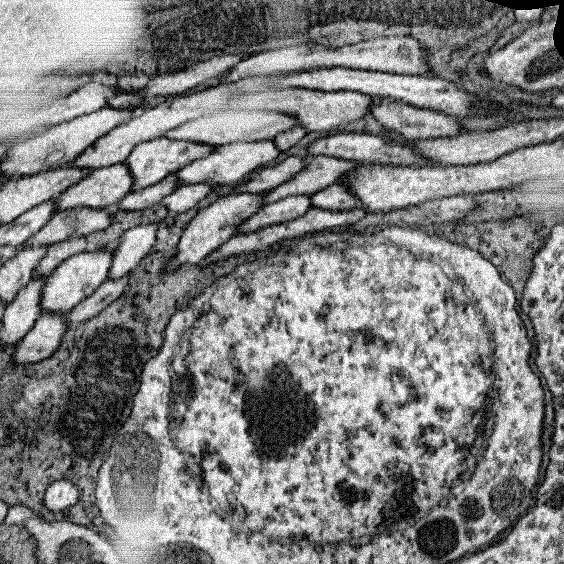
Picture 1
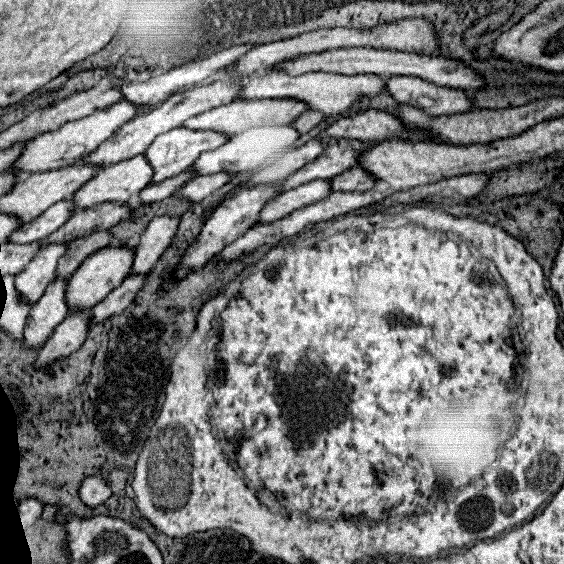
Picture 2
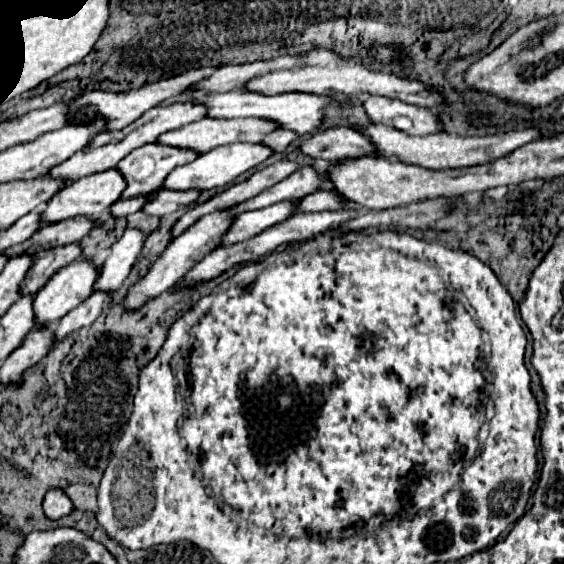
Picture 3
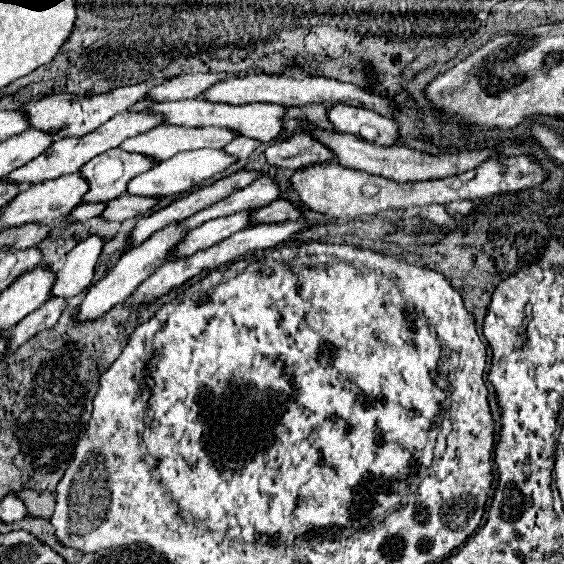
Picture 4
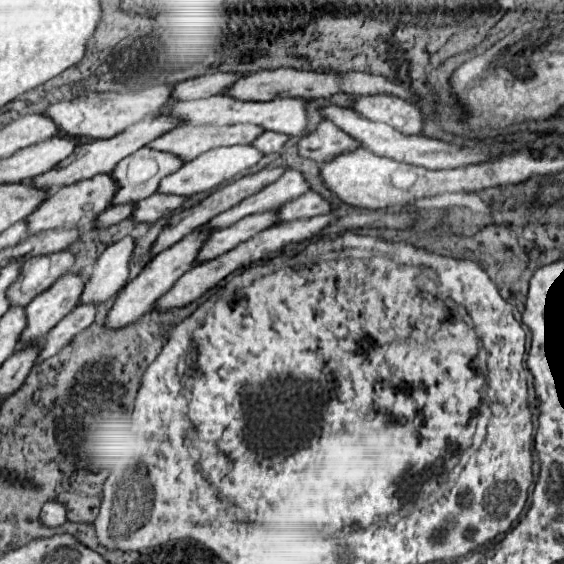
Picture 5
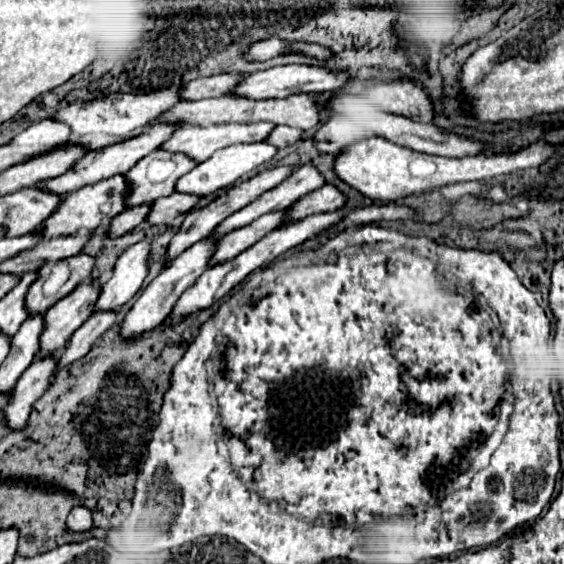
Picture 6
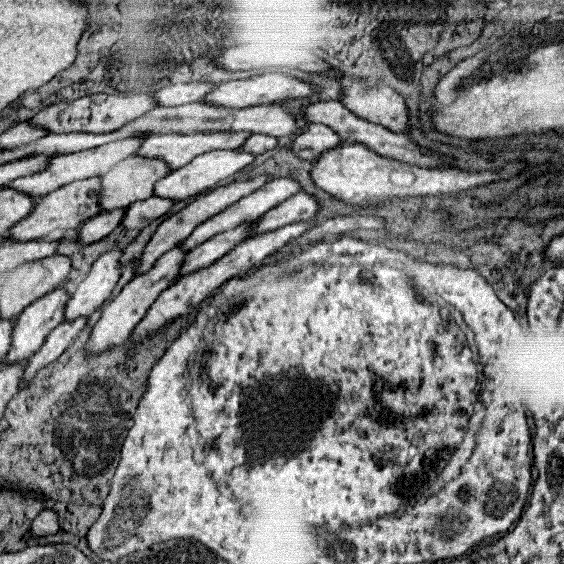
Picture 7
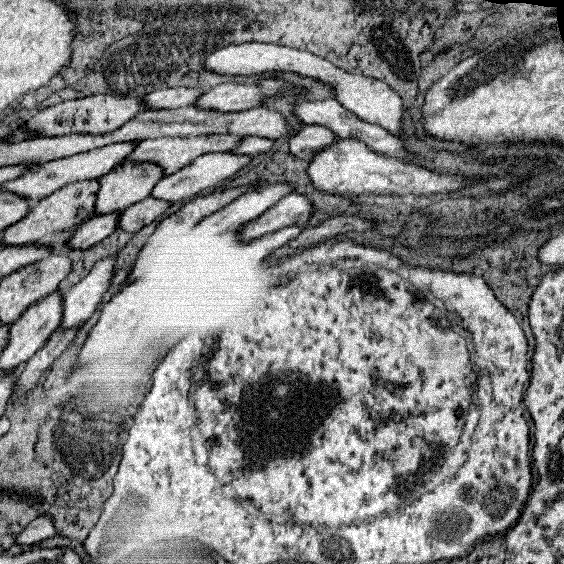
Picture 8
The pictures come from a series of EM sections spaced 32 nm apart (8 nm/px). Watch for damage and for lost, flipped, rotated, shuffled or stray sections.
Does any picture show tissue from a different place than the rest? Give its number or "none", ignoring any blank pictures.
none

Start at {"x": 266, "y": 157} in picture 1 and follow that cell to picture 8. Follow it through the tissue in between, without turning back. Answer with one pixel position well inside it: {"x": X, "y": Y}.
{"x": 209, "y": 170}

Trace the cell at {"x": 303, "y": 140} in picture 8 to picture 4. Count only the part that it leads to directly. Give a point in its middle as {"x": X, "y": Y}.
{"x": 302, "y": 149}

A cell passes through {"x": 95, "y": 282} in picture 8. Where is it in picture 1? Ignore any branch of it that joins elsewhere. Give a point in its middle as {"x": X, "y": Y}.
{"x": 138, "y": 242}

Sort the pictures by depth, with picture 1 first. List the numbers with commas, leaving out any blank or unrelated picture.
1, 2, 3, 4, 5, 6, 7, 8

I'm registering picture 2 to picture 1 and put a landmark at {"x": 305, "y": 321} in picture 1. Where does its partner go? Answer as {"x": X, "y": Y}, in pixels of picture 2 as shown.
{"x": 334, "y": 303}

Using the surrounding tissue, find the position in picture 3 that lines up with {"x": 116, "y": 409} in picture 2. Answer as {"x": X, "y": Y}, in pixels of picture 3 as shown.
{"x": 83, "y": 419}

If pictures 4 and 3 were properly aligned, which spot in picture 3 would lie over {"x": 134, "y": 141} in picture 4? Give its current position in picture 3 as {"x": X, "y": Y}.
{"x": 167, "y": 138}

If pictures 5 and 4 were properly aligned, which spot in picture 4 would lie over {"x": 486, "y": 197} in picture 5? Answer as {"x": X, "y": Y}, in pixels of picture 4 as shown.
{"x": 451, "y": 210}

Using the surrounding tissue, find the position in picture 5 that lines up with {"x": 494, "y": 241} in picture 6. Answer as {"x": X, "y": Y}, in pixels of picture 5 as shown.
{"x": 472, "y": 253}

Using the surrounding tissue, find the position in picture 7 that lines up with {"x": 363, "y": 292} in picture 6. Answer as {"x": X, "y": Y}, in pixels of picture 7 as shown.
{"x": 340, "y": 300}

